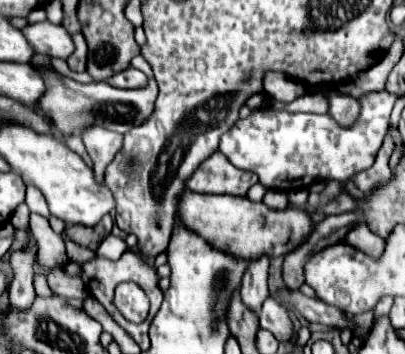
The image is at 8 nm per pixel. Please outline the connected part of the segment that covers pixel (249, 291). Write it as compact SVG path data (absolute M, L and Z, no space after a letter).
M258 258L254 262L248 262L248 270L240 284L240 298L242 304L250 310L256 310L262 306L262 302L268 298L268 258Z

